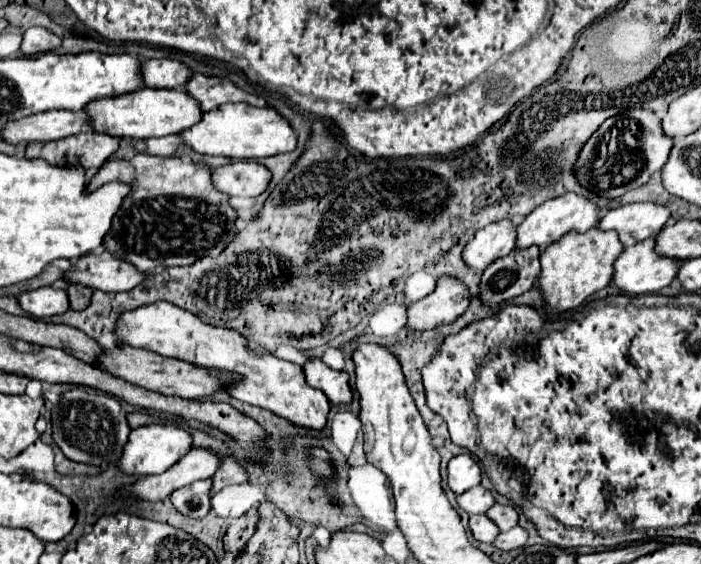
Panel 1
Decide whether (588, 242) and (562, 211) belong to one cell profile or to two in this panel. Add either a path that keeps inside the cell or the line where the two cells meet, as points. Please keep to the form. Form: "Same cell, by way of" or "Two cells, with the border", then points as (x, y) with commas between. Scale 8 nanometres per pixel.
Two cells, with the border (542, 250), (545, 250), (549, 245), (558, 241), (567, 233), (572, 232), (572, 230), (586, 233), (598, 227)

